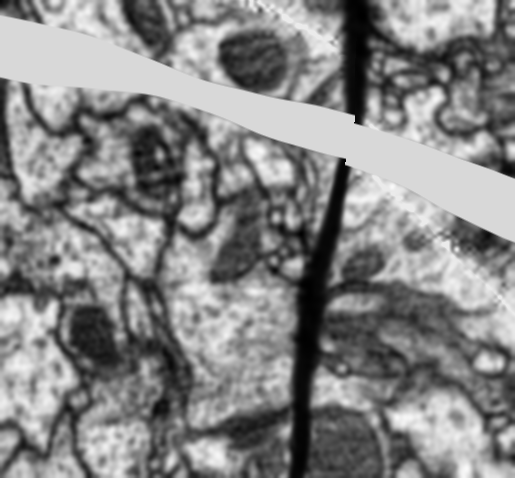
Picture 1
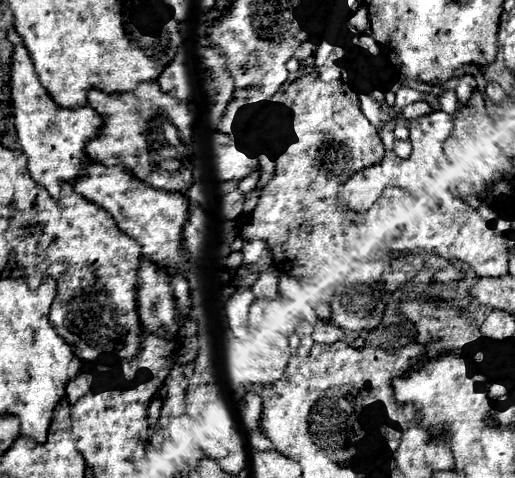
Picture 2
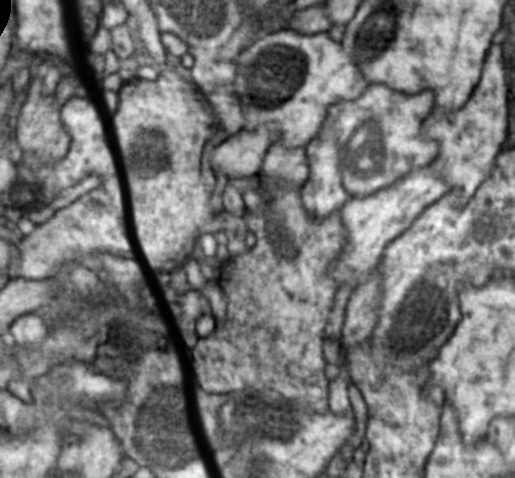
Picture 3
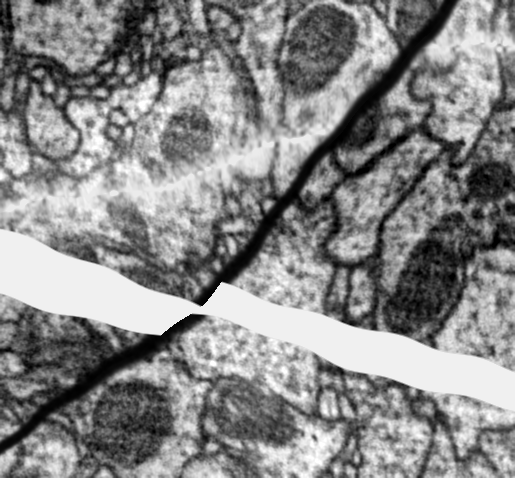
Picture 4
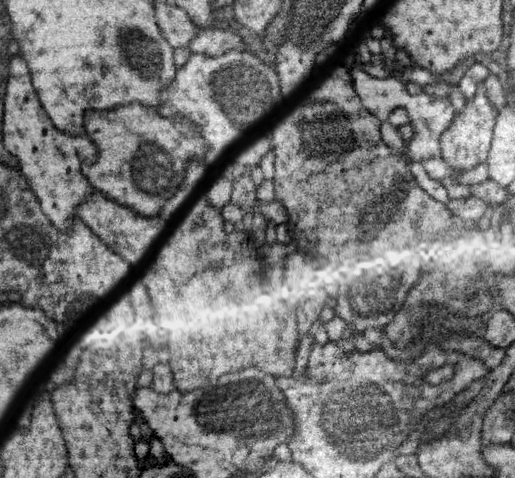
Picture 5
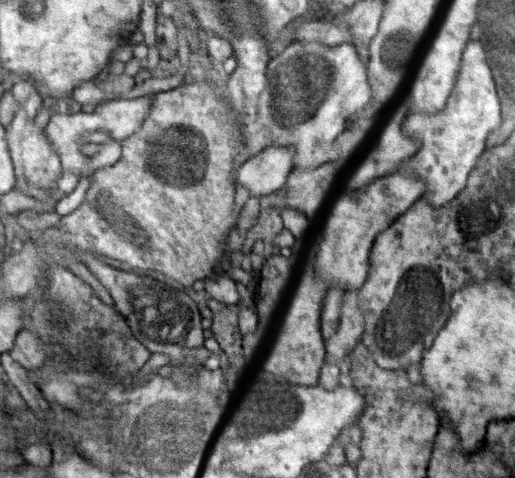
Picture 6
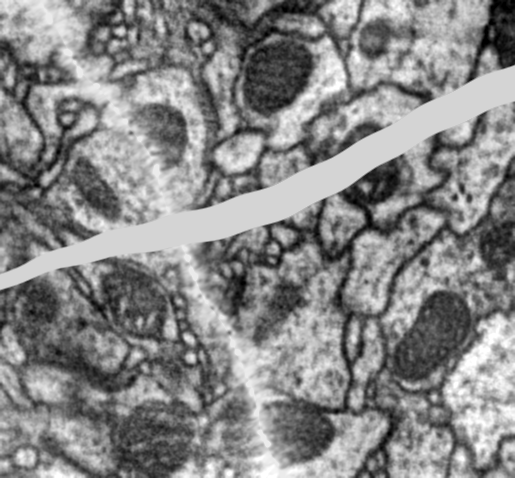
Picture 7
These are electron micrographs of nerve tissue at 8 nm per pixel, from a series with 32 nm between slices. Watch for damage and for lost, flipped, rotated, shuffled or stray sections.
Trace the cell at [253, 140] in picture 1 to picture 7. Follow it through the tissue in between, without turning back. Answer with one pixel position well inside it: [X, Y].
[238, 155]

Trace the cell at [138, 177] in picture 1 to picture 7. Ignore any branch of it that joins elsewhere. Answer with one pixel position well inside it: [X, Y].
[354, 135]

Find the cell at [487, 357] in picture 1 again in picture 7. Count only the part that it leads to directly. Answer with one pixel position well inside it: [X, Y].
[9, 348]

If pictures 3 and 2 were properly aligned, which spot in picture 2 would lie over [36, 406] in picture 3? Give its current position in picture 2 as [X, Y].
[480, 406]

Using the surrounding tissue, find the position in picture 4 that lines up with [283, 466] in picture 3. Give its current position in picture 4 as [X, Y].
[275, 466]

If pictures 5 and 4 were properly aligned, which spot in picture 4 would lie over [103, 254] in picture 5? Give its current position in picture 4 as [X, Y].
[409, 203]

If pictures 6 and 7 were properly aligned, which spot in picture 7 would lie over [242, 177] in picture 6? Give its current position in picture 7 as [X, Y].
[218, 156]

